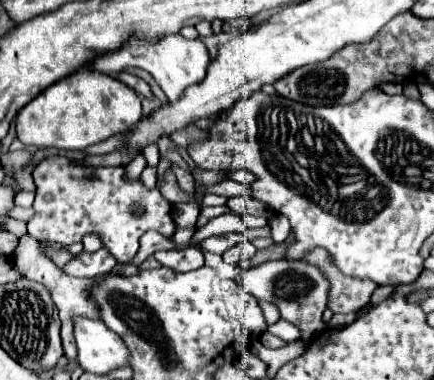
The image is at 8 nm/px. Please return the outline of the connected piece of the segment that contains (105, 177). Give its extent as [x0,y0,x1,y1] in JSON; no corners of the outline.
[27,155,175,263]

